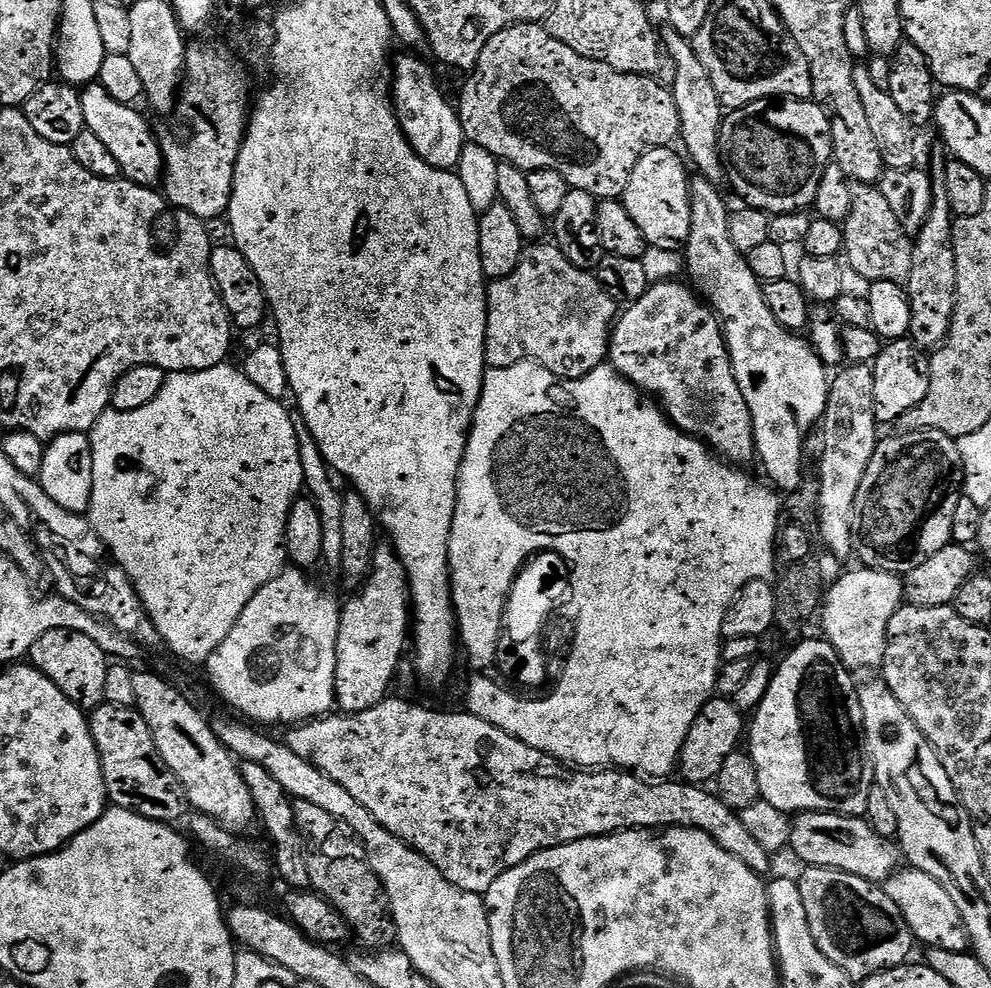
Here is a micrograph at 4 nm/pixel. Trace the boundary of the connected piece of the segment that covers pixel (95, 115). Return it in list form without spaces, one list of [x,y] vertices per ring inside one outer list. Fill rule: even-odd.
[[[99,82],[87,85],[80,92],[80,101],[85,129],[93,132],[110,149],[110,154],[114,154],[123,179],[133,180],[136,184],[159,185],[164,175],[164,153],[160,150],[158,136],[152,133],[139,107],[110,98]]]

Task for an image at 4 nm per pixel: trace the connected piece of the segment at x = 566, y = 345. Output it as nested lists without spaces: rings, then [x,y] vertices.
[[[536,242],[525,247],[514,274],[488,284],[488,325],[484,358],[488,368],[505,368],[525,362],[541,364],[562,380],[580,380],[605,363],[610,356],[612,329],[618,319],[618,305],[589,269],[574,266],[555,243]]]

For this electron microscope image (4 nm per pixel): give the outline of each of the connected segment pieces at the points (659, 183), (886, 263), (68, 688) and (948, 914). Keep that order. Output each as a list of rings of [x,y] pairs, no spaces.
[[[671,147],[651,148],[638,166],[634,166],[630,186],[626,186],[622,199],[626,210],[630,210],[630,218],[634,218],[642,234],[646,234],[649,246],[680,252],[690,238],[690,175],[684,169],[681,153],[672,151],[676,150]]]
[[[856,184],[852,189],[852,209],[843,222],[844,250],[848,256],[846,264],[864,279],[864,282],[885,280],[904,284],[910,278],[912,269],[913,237],[903,229],[897,215],[880,192],[871,184]]]
[[[50,630],[50,634],[42,634],[42,638],[34,642],[30,660],[38,671],[46,674],[46,678],[50,678],[50,682],[54,682],[54,686],[58,686],[58,690],[62,690],[62,694],[66,694],[66,698],[70,698],[70,702],[79,708],[91,710],[105,703],[110,657],[102,650],[102,646],[98,646],[98,642],[94,642],[94,638],[74,630]]]
[[[911,866],[901,867],[886,882],[886,891],[898,910],[902,910],[913,937],[919,943],[921,940],[928,948],[969,951],[968,931],[958,906],[954,906],[954,898],[950,898],[950,894],[946,894],[944,887],[934,878],[930,878],[930,874]]]

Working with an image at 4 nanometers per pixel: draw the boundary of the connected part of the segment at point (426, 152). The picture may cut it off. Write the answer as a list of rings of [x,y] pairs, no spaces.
[[[397,55],[394,60],[394,103],[408,145],[430,166],[445,170],[459,169],[466,143],[460,113],[453,101],[451,104],[444,97],[431,66],[419,60],[416,57],[419,55],[404,55],[408,56]]]

